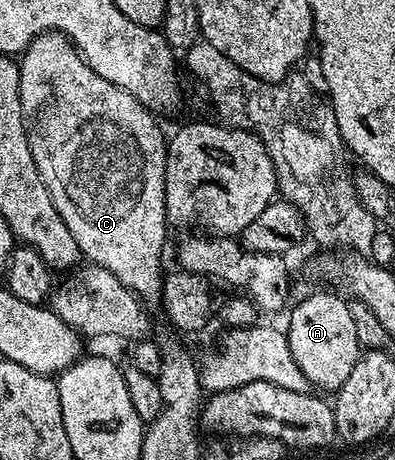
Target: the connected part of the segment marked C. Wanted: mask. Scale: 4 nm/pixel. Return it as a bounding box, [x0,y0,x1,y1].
[18,34,168,302]

